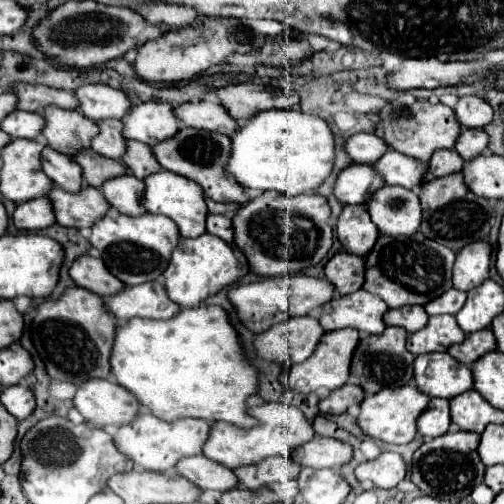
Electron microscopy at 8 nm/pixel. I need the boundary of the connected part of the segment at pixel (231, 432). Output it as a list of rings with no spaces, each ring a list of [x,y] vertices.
[[[265,402],[261,406],[249,408],[247,414],[251,418],[255,418],[259,424],[245,430],[245,428],[237,428],[237,426],[225,424],[225,422],[213,422],[211,430],[209,430],[207,444],[203,446],[203,454],[227,468],[239,468],[239,466],[255,464],[267,456],[277,456],[281,452],[291,454],[297,446],[311,440],[315,434],[311,424],[305,420],[303,412],[295,406],[289,406],[289,404]]]

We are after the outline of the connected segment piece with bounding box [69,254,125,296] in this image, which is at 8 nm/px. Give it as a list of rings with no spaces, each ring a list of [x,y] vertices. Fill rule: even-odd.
[[[83,254],[73,262],[73,266],[69,268],[69,276],[77,286],[91,290],[99,296],[117,294],[125,288],[121,286],[121,280],[113,278],[113,274],[105,268],[101,258],[93,258],[89,254]]]

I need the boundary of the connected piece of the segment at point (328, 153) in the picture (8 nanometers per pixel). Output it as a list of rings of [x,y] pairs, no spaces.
[[[263,110],[237,126],[225,172],[245,188],[279,190],[289,196],[315,190],[331,172],[335,144],[329,124],[313,114],[295,110]]]

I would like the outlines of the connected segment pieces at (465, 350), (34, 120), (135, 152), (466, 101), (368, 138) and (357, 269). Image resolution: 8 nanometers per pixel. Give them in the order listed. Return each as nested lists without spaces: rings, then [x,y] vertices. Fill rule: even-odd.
[[[485,328],[485,330],[477,330],[477,332],[467,334],[465,342],[453,344],[453,348],[449,348],[447,352],[457,362],[471,366],[479,356],[483,356],[485,352],[491,352],[491,350],[495,350],[495,338],[493,338],[493,332],[489,328]]]
[[[15,110],[1,122],[1,130],[7,132],[11,138],[31,138],[33,140],[33,138],[39,138],[43,124],[45,122],[41,114]]]
[[[127,140],[125,156],[121,156],[121,162],[135,178],[147,178],[149,174],[161,170],[161,166],[157,166],[157,160],[155,160],[155,170],[153,170],[151,148],[137,140]]]
[[[461,96],[455,106],[455,116],[461,128],[483,128],[493,120],[493,110],[479,96]]]
[[[361,132],[361,134],[353,134],[347,138],[345,152],[353,162],[373,166],[387,152],[387,146],[379,136]]]
[[[339,252],[331,260],[327,260],[323,278],[335,286],[335,294],[339,296],[357,292],[363,282],[363,272],[365,272],[363,264],[365,264],[365,258]]]

